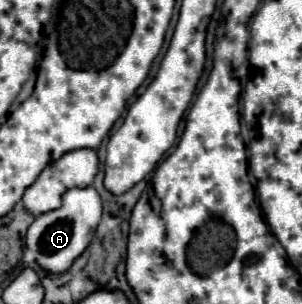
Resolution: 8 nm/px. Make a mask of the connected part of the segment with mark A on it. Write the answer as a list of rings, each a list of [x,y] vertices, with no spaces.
[[[92,186],[72,188],[64,194],[62,206],[58,210],[44,212],[32,222],[32,226],[26,232],[26,248],[34,254],[34,260],[42,270],[62,274],[72,266],[72,262],[86,250],[90,240],[94,238],[100,216],[102,216],[102,198],[98,196],[98,192]]]

